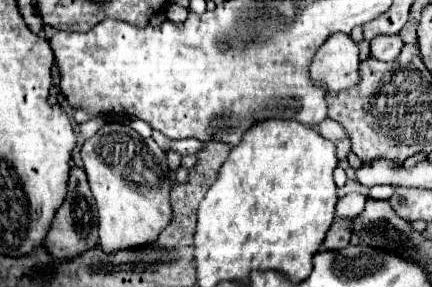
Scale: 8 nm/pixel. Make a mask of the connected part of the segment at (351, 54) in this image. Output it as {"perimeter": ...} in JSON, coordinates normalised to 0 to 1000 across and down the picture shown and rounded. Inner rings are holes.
{"perimeter":[[[773,115],[741,164],[722,213],[722,268],[764,317],[787,317],[833,289],[833,171],[801,115]]]}

